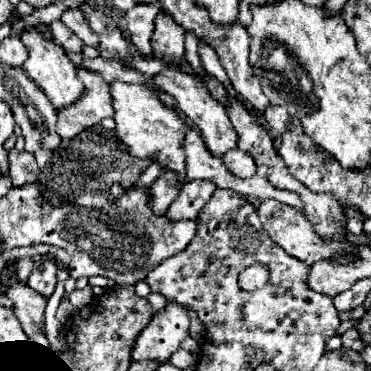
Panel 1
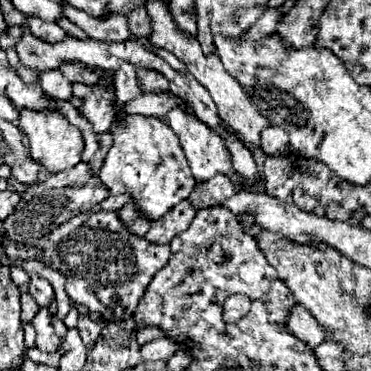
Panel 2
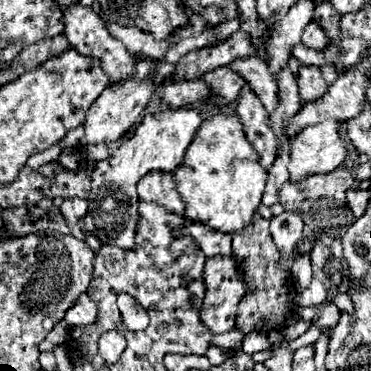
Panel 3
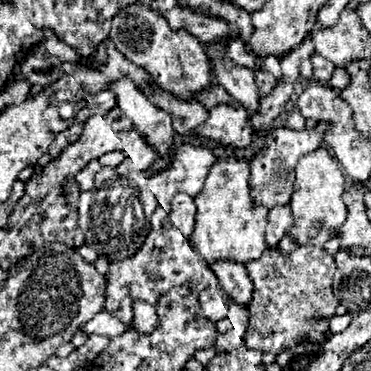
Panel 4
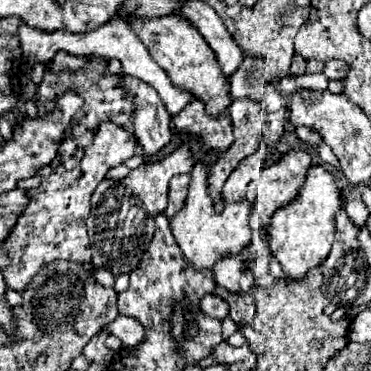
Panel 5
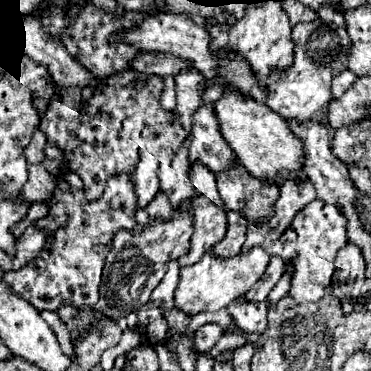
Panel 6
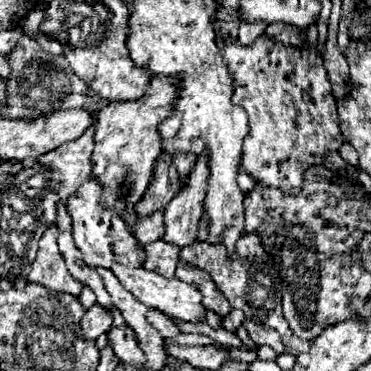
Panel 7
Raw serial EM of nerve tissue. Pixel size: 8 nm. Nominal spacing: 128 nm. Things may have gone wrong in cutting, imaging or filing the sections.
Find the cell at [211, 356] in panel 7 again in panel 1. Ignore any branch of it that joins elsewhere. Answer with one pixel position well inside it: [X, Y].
[330, 278]

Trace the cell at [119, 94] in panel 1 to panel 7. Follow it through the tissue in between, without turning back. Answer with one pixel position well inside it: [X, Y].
[178, 298]

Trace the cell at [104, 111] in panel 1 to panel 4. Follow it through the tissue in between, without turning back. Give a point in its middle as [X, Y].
[238, 81]

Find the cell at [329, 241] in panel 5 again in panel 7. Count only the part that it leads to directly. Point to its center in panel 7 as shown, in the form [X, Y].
[48, 269]

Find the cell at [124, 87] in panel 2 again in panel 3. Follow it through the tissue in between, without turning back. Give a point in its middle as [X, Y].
[253, 115]

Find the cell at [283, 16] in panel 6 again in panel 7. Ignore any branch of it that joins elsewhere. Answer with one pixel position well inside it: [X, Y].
[172, 34]

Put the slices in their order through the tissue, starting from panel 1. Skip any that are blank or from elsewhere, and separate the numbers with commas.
1, 2, 3, 4, 5, 6, 7

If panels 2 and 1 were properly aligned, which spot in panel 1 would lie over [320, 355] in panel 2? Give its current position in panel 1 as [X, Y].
[315, 320]

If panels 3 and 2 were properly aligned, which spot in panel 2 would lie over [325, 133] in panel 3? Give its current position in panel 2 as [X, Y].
[55, 139]

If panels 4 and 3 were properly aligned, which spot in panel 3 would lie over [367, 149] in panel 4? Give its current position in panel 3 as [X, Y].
[367, 140]

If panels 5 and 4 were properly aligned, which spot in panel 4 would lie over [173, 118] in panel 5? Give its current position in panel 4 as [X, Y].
[182, 141]

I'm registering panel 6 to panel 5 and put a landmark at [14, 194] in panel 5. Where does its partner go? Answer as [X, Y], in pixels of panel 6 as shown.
[31, 218]

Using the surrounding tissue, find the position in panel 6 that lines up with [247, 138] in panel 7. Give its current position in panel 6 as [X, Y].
[137, 153]

